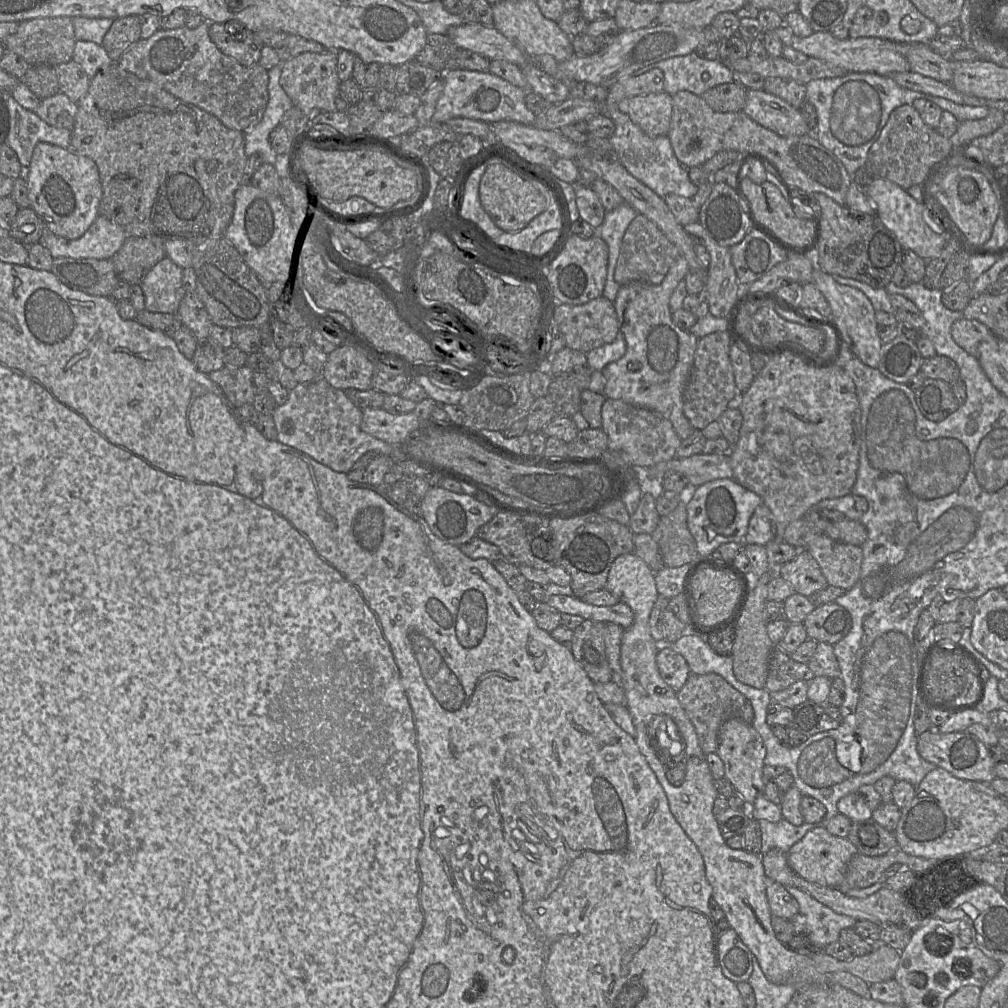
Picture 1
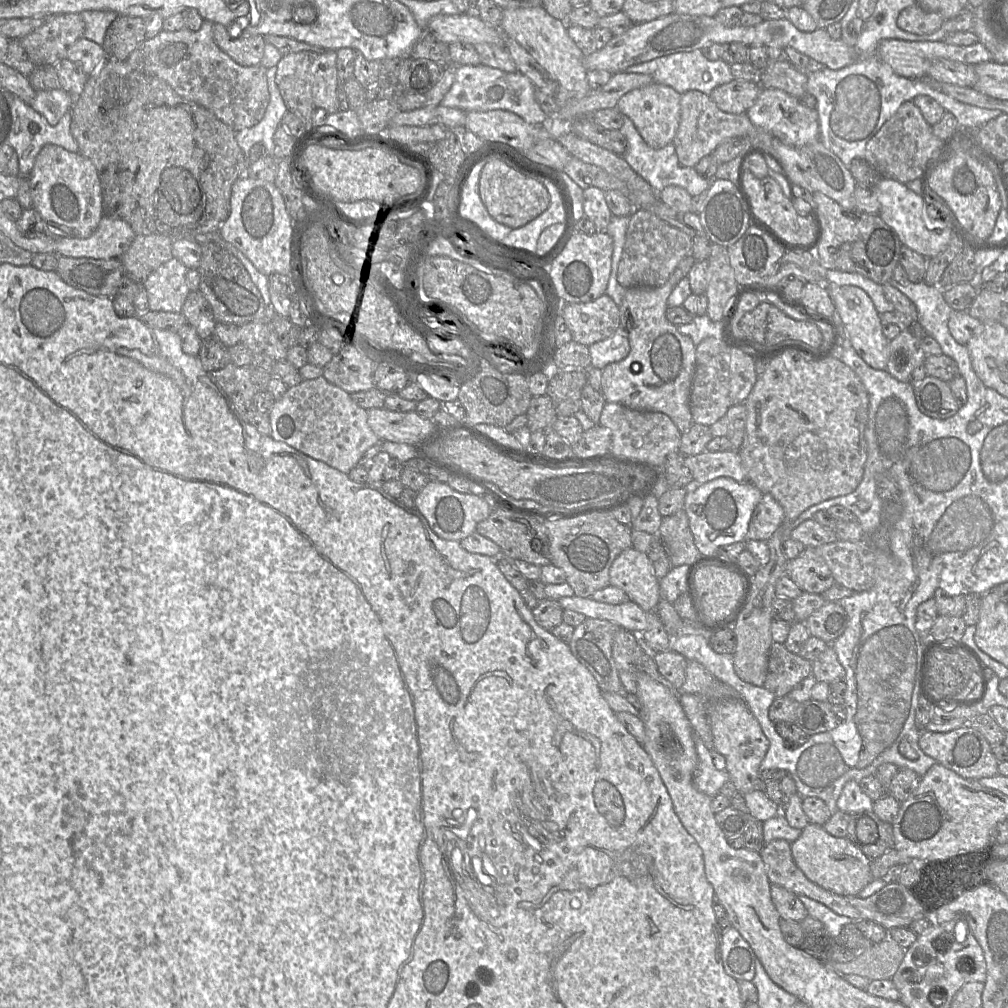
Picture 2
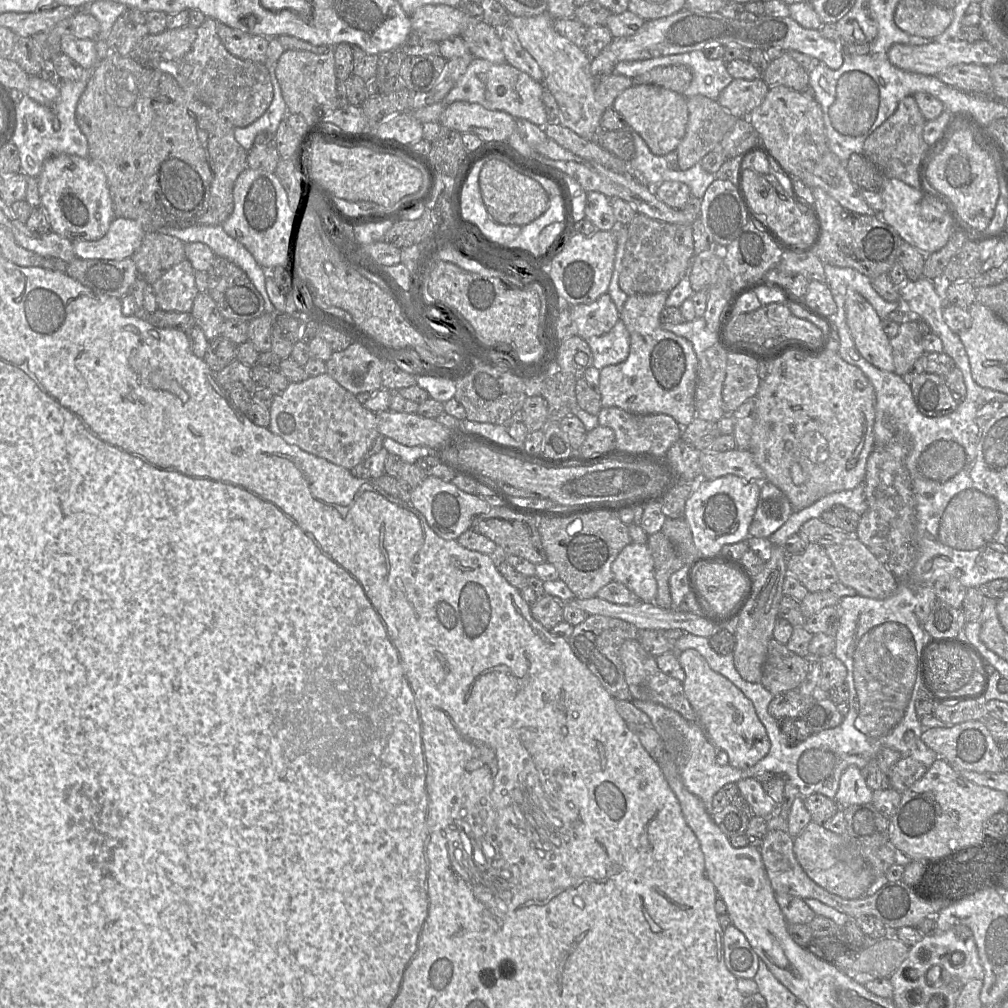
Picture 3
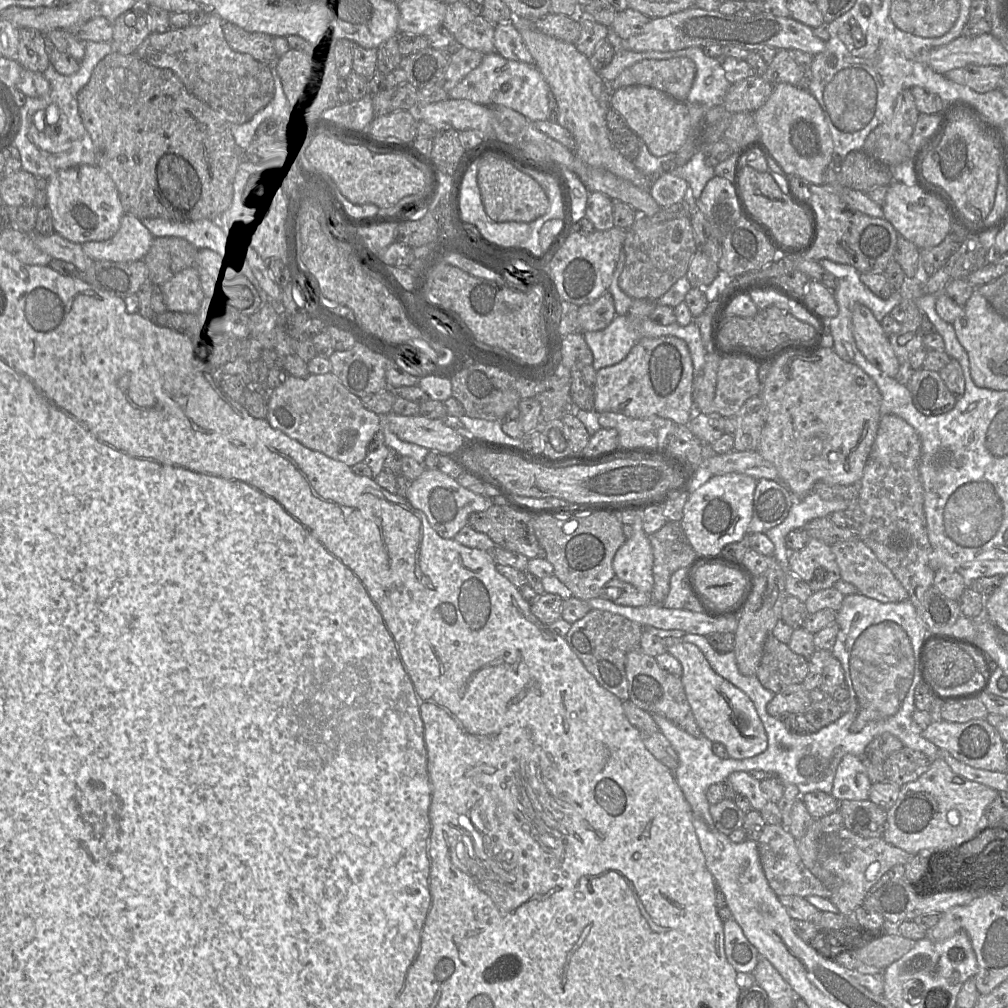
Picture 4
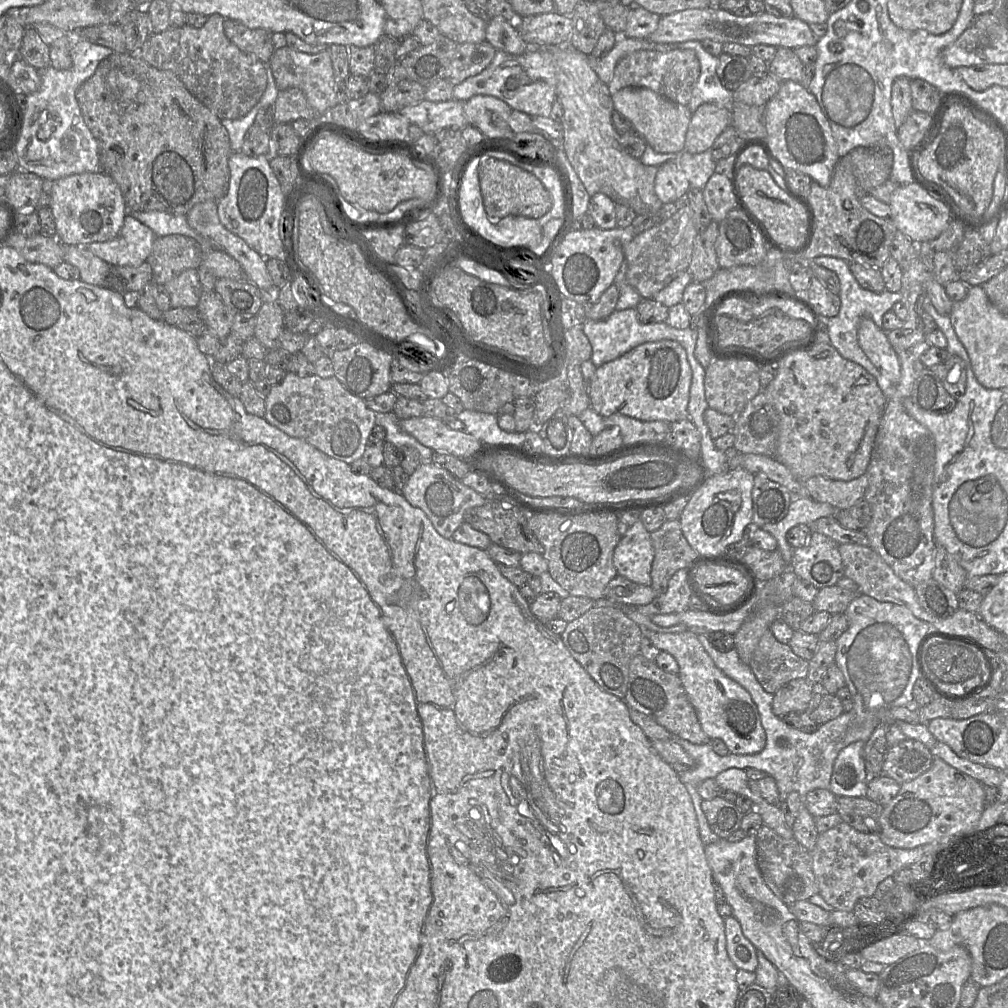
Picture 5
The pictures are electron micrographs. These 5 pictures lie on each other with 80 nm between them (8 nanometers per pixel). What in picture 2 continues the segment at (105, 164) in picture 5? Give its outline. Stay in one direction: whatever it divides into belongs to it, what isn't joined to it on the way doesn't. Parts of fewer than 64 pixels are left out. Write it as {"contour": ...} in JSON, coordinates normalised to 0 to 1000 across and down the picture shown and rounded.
{"contour":[[[106,59],[90,73],[81,92],[74,96],[71,106],[70,133],[75,139],[78,152],[95,166],[100,183],[102,214],[126,220],[135,233],[159,233],[169,237],[192,237],[202,232],[215,232],[228,214],[228,197],[231,184],[246,169],[244,155],[234,139],[234,131],[202,105],[176,93],[164,80],[131,67],[125,61]]]}

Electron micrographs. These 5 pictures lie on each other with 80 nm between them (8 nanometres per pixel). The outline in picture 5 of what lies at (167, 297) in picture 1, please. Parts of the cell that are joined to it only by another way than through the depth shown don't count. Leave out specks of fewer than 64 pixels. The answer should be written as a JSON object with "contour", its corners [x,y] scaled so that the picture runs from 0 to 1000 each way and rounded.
{"contour":[[[187,267],[163,282],[170,305],[195,306],[202,290],[194,267]]]}

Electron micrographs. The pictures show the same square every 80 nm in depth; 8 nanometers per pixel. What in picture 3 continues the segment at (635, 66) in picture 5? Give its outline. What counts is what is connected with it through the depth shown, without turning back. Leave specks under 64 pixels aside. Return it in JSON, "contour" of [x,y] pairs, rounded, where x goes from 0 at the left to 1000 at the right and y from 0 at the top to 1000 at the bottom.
{"contour":[[[662,64],[650,66],[627,78],[629,83],[648,83],[678,94],[686,83],[688,73],[679,64]]]}

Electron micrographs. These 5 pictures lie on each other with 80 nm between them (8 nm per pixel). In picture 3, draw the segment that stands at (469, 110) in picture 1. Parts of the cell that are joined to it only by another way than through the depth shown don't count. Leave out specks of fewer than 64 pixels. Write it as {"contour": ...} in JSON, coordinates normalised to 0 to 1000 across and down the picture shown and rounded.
{"contour":[[[470,57],[461,72],[438,100],[445,104],[453,100],[474,102],[484,109],[500,110],[511,118],[522,118],[534,126],[544,122],[542,108],[538,99],[540,84],[514,69],[503,62],[490,63],[481,59]]]}

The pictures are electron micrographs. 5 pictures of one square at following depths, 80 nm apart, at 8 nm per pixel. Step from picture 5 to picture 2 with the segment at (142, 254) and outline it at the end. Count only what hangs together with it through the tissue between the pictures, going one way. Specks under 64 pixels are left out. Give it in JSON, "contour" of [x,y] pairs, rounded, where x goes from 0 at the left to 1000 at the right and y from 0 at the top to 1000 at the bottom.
{"contour":[[[101,214],[94,229],[86,236],[56,236],[54,251],[73,256],[119,256],[134,235],[134,230],[126,220]]]}

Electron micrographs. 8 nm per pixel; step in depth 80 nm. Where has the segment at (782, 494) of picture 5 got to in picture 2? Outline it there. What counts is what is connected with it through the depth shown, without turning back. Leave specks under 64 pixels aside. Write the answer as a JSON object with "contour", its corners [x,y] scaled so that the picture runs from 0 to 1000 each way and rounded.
{"contour":[[[757,489],[744,516],[741,535],[761,537],[778,518],[776,502],[766,491]]]}

